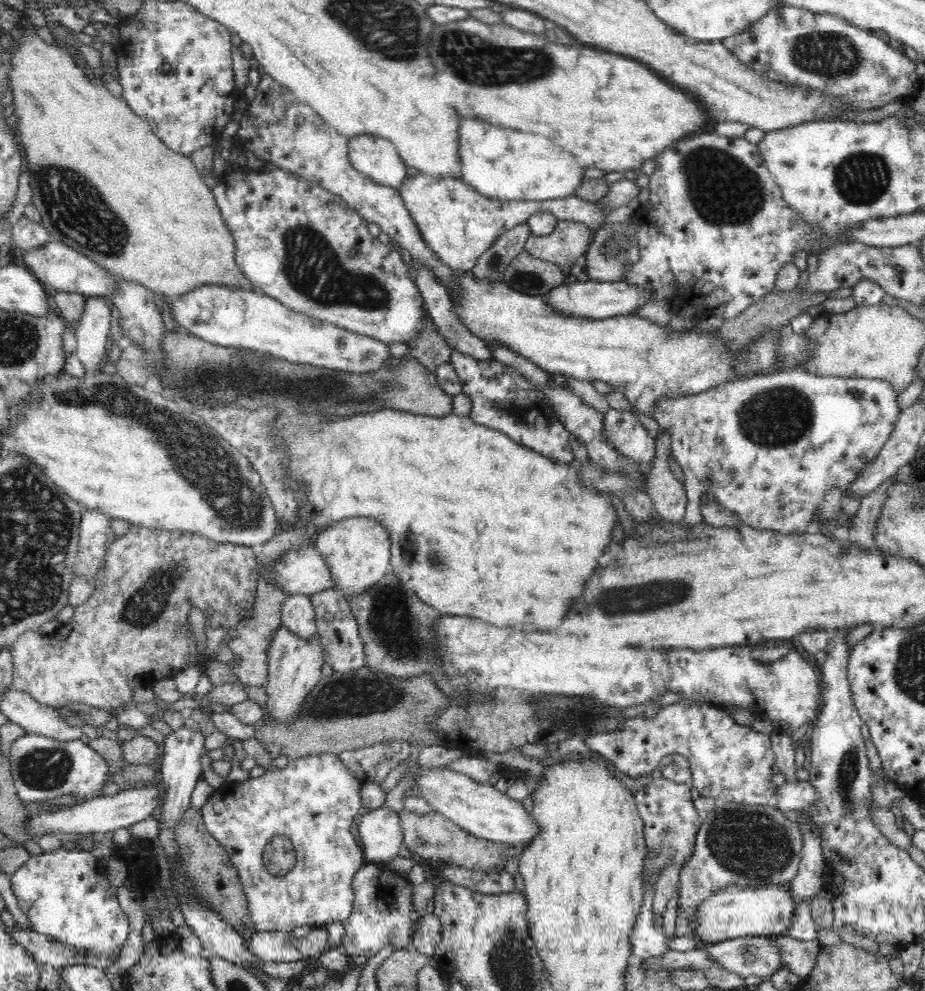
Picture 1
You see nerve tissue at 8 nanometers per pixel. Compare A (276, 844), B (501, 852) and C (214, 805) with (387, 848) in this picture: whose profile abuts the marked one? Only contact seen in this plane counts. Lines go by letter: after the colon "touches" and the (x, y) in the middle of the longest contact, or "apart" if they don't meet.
A: apart
B: touches (401, 830)
C: touches (361, 848)

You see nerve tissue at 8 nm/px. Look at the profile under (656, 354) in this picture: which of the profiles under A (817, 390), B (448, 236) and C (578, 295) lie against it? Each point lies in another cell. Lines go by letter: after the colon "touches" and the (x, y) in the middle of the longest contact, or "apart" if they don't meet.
A: touches (691, 394)
B: touches (463, 270)
C: touches (579, 317)

